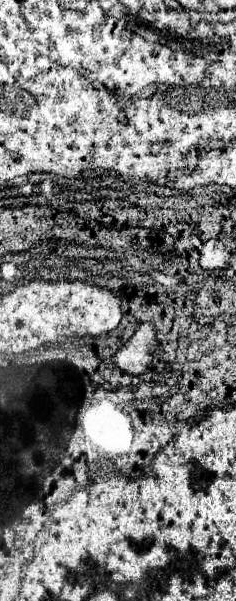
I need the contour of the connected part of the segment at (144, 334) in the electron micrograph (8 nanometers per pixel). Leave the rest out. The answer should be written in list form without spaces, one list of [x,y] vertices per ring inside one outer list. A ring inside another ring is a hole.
[[[151,323],[139,325],[137,333],[125,343],[123,349],[119,349],[113,355],[111,361],[115,361],[115,365],[129,375],[141,375],[145,367],[151,363],[153,351],[159,347],[159,341],[155,339],[155,335],[157,331]]]

